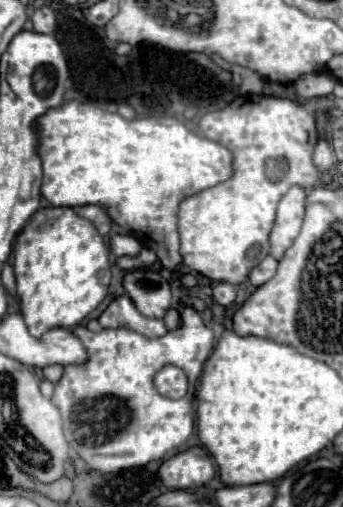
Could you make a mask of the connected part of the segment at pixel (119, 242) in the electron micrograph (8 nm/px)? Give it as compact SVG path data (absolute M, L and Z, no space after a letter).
M114 234L110 238L110 248L114 256L134 256L142 250L142 244L130 234Z

